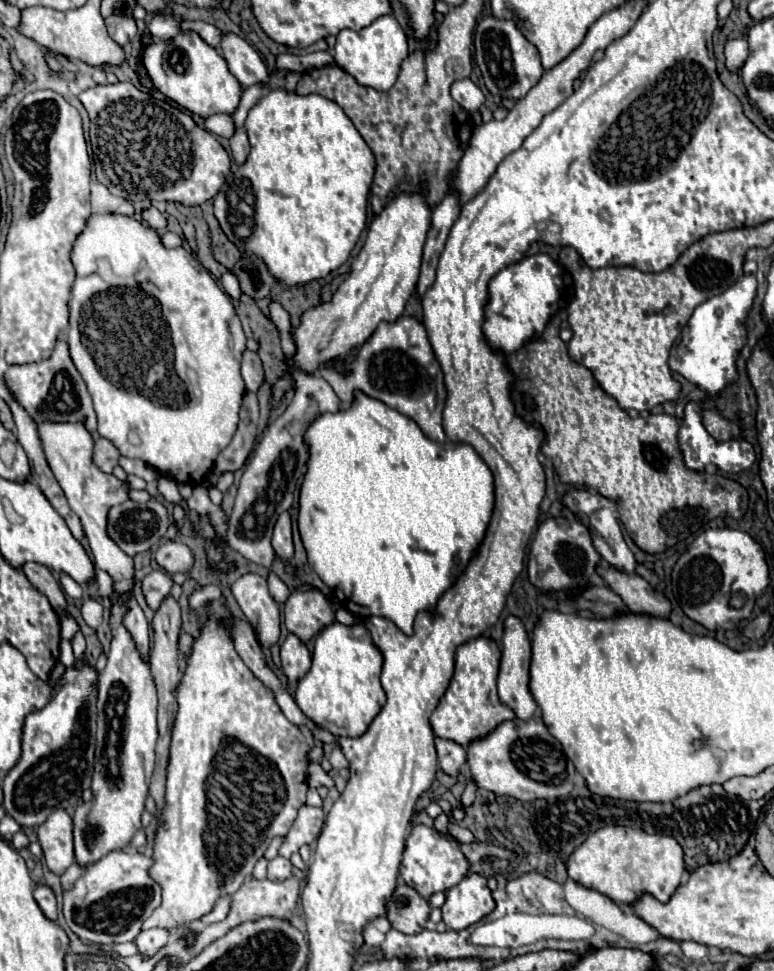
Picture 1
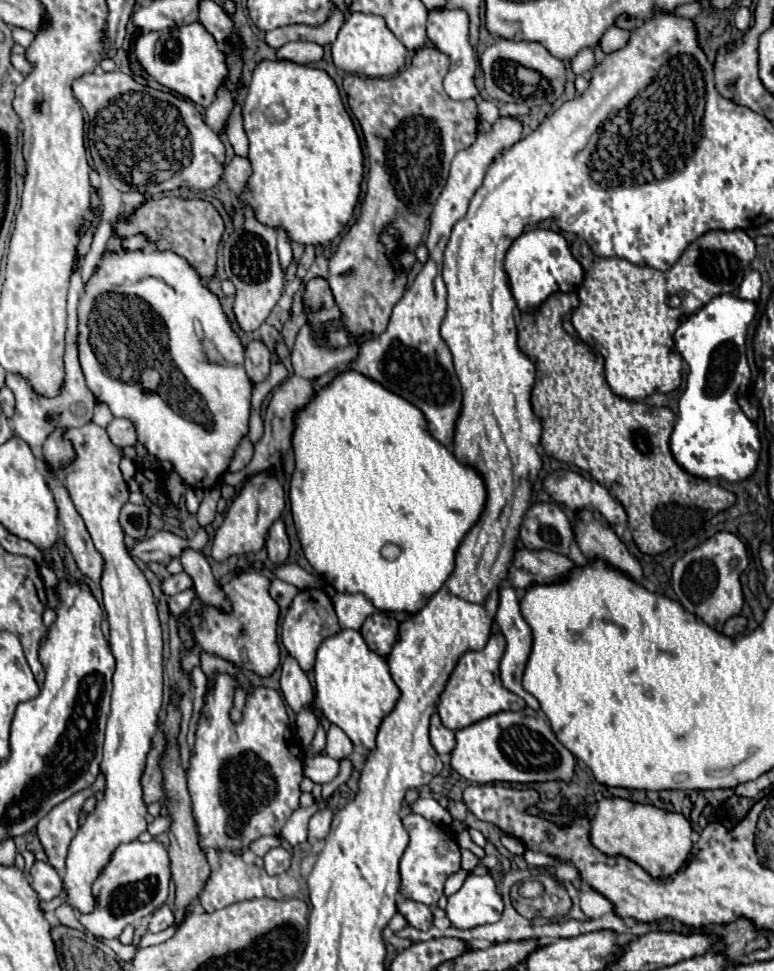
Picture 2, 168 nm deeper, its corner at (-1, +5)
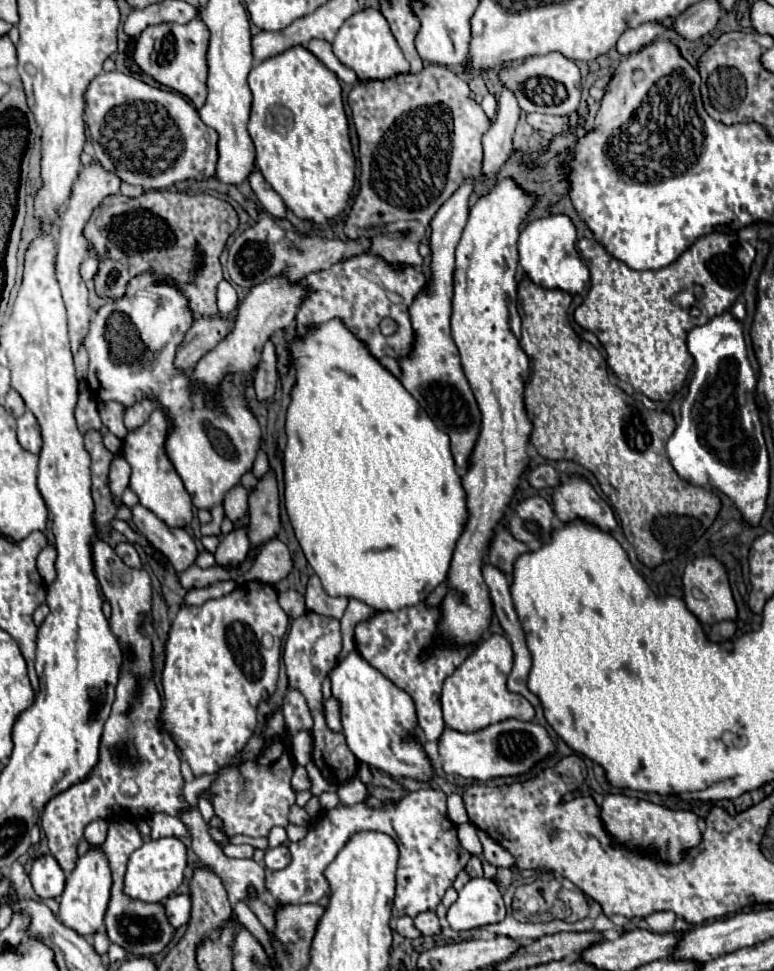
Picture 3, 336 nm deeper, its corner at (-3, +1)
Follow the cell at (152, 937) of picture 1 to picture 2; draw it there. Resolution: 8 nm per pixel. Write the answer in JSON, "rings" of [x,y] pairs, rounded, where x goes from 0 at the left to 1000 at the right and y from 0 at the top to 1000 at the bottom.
{"rings":[[[205,934],[205,936],[195,942],[195,946],[193,946],[193,959],[195,959],[195,961],[205,961],[205,959],[216,957],[221,951],[224,951],[224,940],[221,940],[221,936],[218,936],[218,934]]]}

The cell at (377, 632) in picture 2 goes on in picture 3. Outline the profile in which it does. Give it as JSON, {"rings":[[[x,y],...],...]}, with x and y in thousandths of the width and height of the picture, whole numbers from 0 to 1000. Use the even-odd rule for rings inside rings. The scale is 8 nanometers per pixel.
{"rings":[[[549,621],[523,625],[518,629],[487,629],[474,640],[461,642],[459,646],[459,668],[464,675],[482,685],[495,697],[500,697],[505,703],[510,703],[516,710],[521,710],[539,728],[541,749],[547,751],[547,757],[552,763],[565,763],[567,757],[575,751],[572,736],[570,736],[570,705],[593,683],[603,679],[603,675],[616,666],[616,662],[606,664],[565,664],[565,644],[570,640],[570,625],[552,625]],[[557,668],[557,675],[552,679],[544,679],[547,670]]]}

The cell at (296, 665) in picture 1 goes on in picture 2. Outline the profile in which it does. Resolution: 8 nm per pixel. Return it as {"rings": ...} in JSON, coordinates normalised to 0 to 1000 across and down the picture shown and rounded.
{"rings":[[[376,675],[366,681],[363,712],[379,732],[386,732],[389,728],[394,728],[394,724],[399,724],[399,720],[404,720],[404,710],[402,710],[399,697],[389,689],[384,679]]]}

